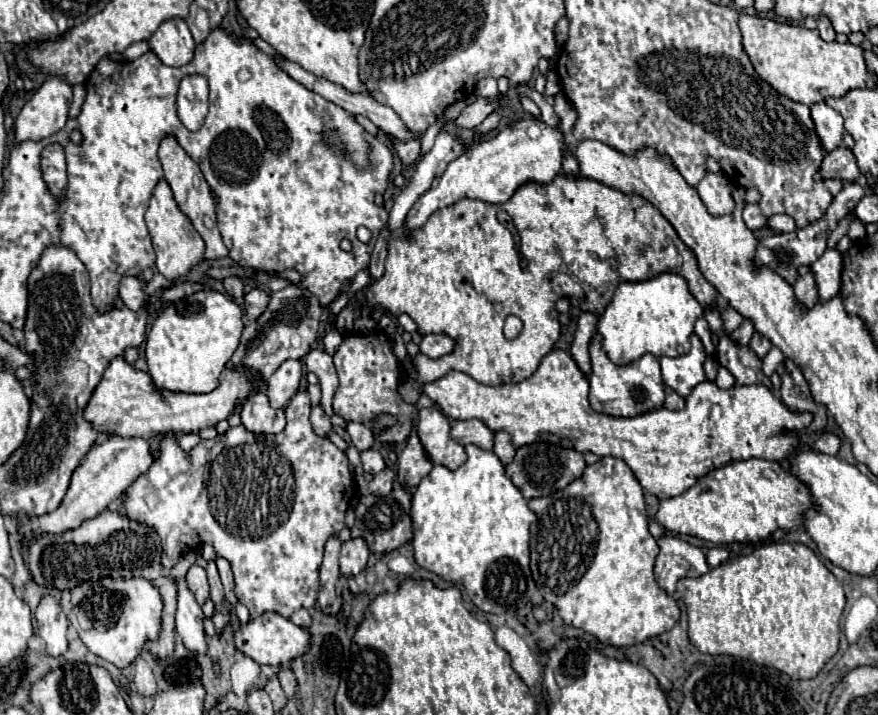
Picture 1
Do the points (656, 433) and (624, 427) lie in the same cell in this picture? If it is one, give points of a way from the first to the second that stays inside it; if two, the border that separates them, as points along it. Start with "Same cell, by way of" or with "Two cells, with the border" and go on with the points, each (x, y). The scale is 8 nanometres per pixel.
Same cell, by way of (644, 423), (628, 426)

